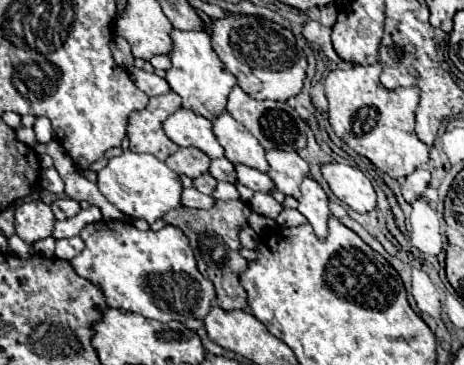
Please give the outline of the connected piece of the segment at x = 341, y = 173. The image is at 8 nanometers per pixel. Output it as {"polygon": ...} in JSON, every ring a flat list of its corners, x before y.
{"polygon":[[332,162,322,166,322,176,334,192,334,196,338,196,354,212,366,214,376,208,374,186,358,168]]}

